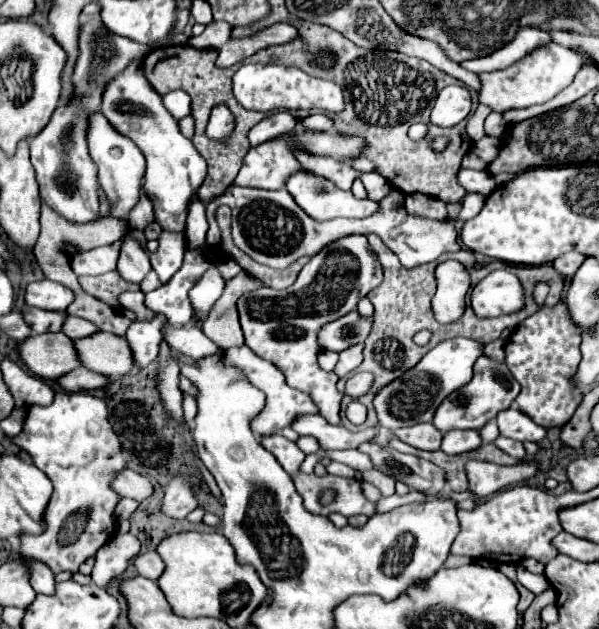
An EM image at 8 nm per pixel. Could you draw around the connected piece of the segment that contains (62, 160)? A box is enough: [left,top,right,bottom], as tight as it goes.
[30,18,148,224]

